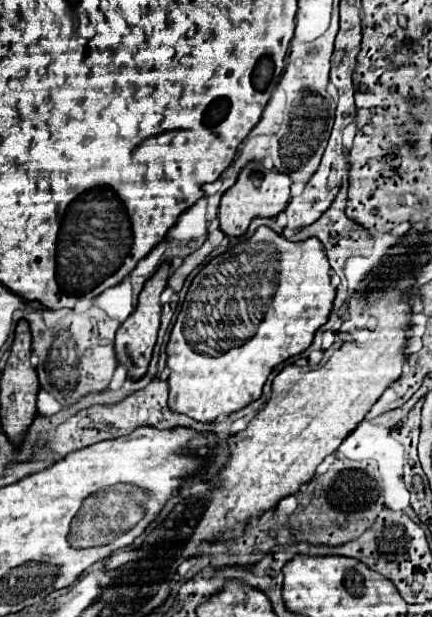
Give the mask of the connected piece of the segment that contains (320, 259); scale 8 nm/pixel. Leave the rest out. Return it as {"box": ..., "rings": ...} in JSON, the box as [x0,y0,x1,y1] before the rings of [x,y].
{"box":[166,227,336,423],"rings":[[[260,227],[254,233],[254,241],[274,241],[274,245],[278,245],[278,253],[282,253],[282,261],[278,261],[278,289],[274,289],[274,297],[270,297],[270,305],[266,313],[262,313],[262,325],[254,329],[254,337],[250,337],[250,341],[242,341],[242,345],[194,349],[194,345],[178,333],[178,325],[174,325],[166,345],[170,369],[170,411],[184,413],[200,423],[212,423],[220,415],[236,413],[248,403],[260,399],[268,375],[280,363],[304,353],[312,345],[316,331],[328,321],[334,307],[336,291],[332,289],[328,275],[330,263],[318,239],[312,237],[292,243],[276,235],[272,229]]]}

